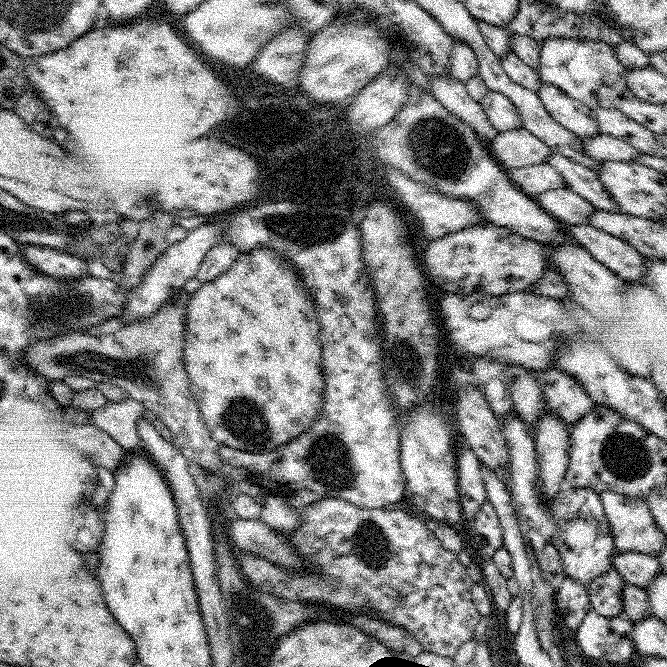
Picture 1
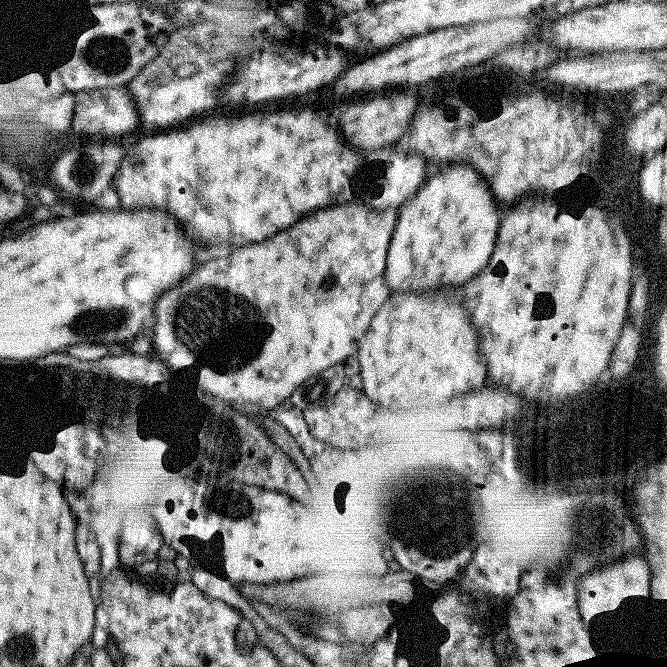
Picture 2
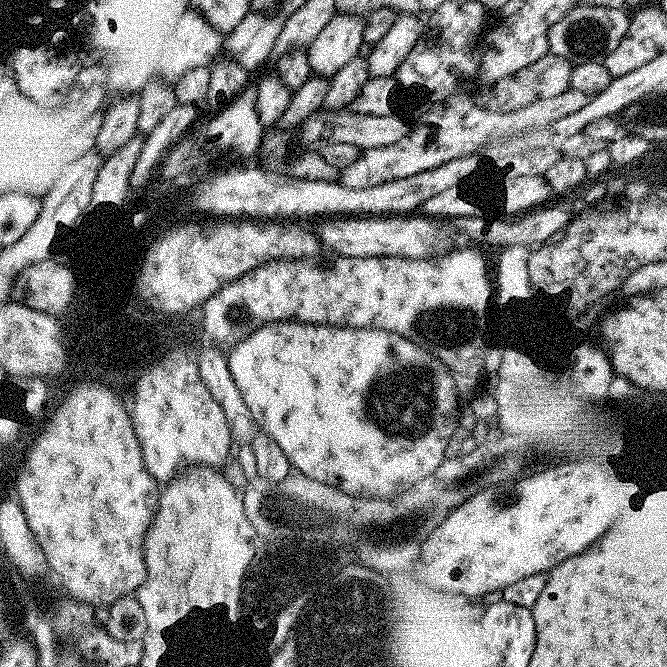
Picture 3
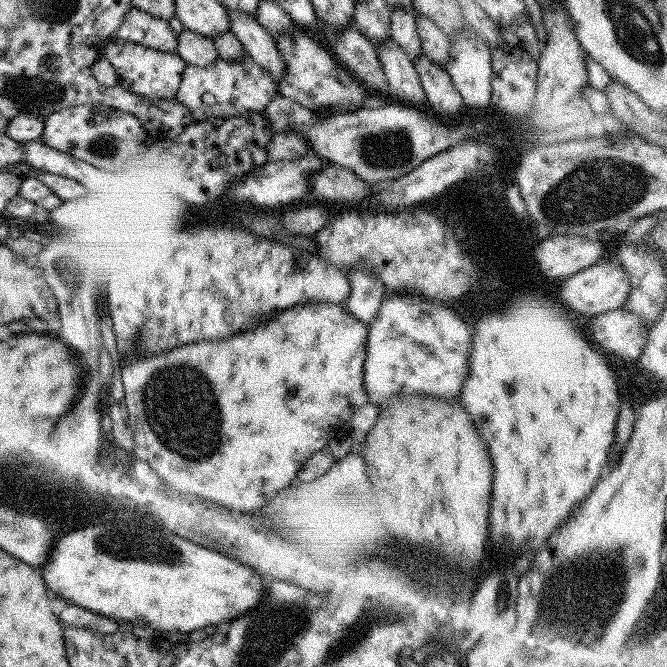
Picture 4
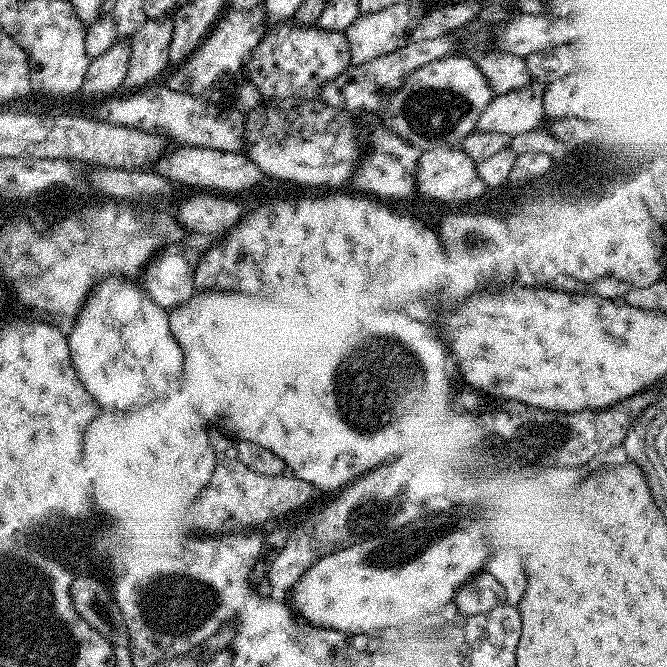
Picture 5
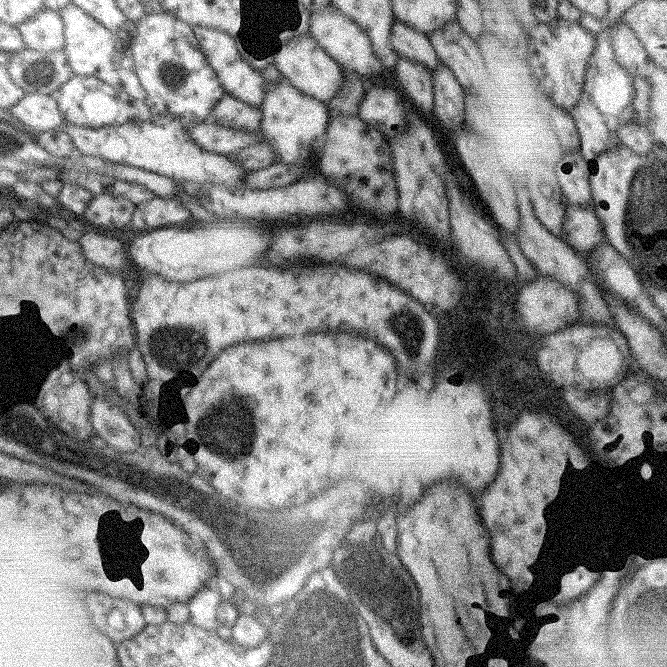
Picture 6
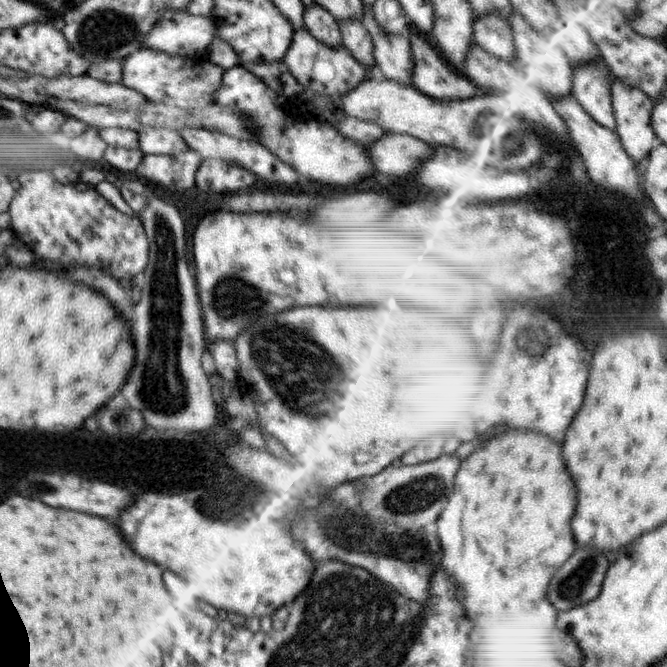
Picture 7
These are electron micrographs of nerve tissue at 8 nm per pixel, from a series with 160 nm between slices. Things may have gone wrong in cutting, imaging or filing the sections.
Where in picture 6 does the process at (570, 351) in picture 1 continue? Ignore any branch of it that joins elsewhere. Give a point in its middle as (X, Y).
(219, 51)

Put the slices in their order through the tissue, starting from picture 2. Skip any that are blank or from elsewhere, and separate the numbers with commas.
2, 5, 4, 7, 3, 6, 1

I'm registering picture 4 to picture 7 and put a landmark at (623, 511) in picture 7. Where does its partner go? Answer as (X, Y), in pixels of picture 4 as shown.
(527, 535)

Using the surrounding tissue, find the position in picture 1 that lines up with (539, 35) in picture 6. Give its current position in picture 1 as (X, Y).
(621, 93)

